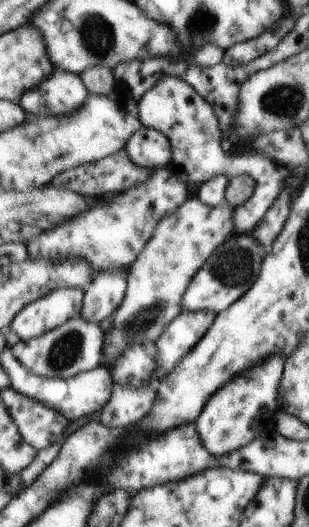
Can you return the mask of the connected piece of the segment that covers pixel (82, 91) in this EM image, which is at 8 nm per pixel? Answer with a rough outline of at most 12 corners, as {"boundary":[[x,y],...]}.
{"boundary":[[56,69],[19,103],[70,116],[90,95],[82,75]]}

